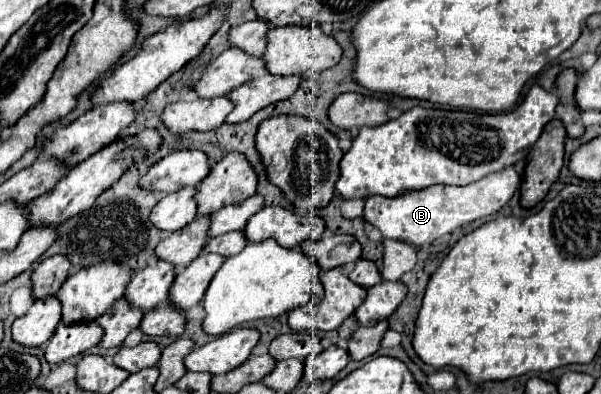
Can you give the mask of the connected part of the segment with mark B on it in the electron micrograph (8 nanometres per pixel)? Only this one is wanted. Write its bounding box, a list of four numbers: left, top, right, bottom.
[364,166,522,246]

